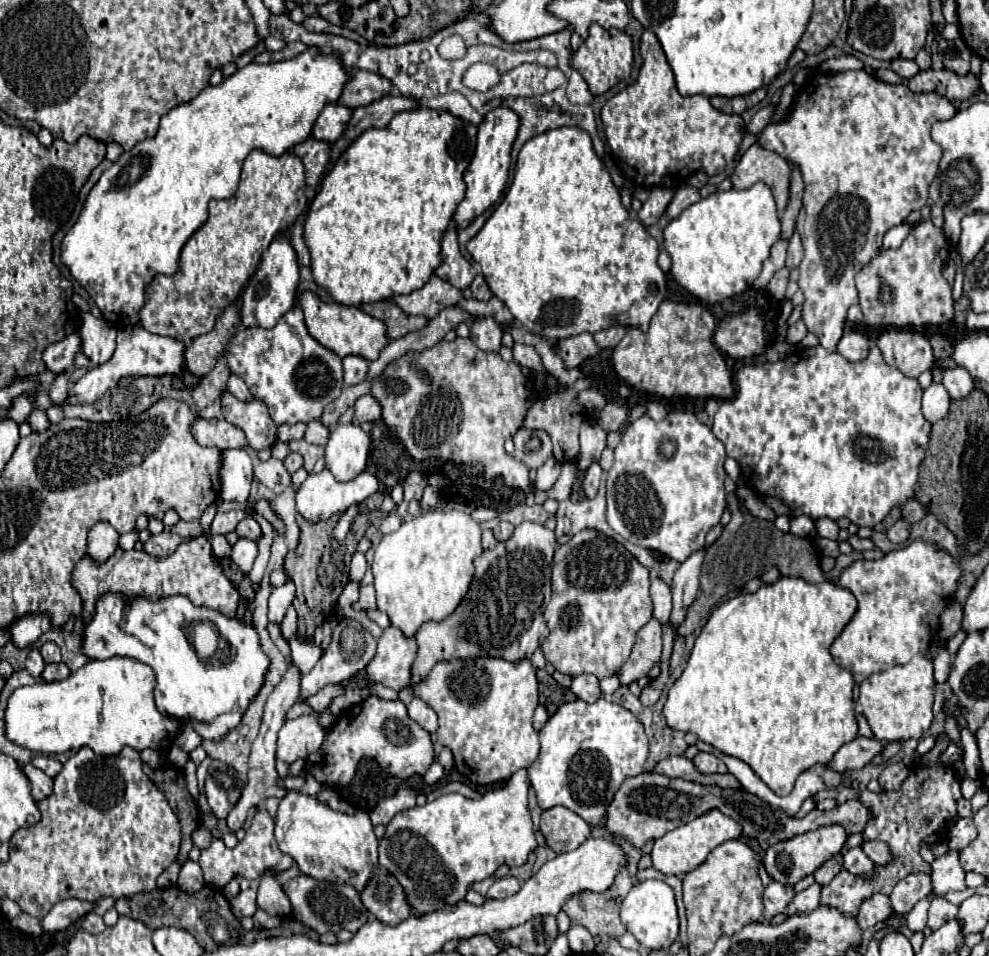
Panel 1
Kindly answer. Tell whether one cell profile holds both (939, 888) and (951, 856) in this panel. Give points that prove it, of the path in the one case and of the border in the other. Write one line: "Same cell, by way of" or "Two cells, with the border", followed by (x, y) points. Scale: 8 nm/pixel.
Same cell, by way of (942, 872)

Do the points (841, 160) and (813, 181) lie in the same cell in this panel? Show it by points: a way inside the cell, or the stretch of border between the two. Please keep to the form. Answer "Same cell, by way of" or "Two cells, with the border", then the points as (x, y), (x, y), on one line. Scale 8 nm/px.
Same cell, by way of (819, 168)

